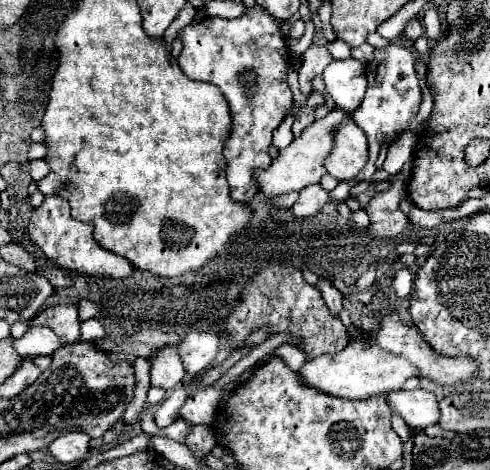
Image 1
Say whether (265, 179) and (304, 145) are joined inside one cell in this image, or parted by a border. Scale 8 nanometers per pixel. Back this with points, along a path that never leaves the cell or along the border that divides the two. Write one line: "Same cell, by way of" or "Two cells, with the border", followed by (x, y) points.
Same cell, by way of (282, 162)

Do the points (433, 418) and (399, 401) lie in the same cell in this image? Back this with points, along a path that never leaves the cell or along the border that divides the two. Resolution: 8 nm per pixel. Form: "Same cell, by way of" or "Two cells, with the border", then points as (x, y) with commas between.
Same cell, by way of (416, 407)

